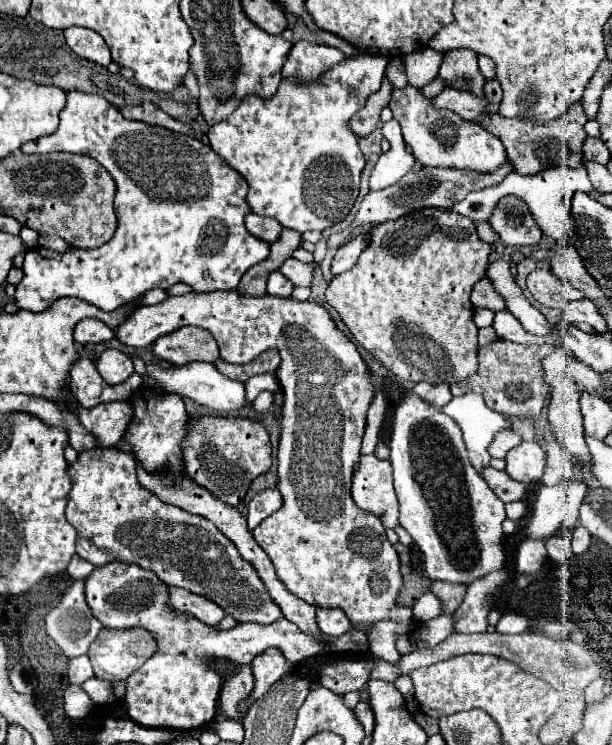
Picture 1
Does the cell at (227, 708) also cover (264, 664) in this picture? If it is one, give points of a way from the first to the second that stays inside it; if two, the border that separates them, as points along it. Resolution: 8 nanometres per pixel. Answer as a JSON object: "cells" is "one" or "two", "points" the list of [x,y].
{"cells":"two","points":[[245,711],[241,711],[240,706],[247,700],[247,697],[250,697],[250,694],[252,694],[252,690],[255,686],[254,675],[250,664]]}

